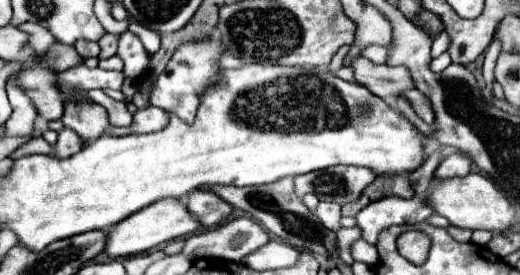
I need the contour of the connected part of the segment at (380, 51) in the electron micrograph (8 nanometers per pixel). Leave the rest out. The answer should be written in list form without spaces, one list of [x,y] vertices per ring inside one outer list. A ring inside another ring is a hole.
[[[372,45],[362,52],[362,56],[376,64],[384,64],[387,60],[387,48],[384,46]]]

